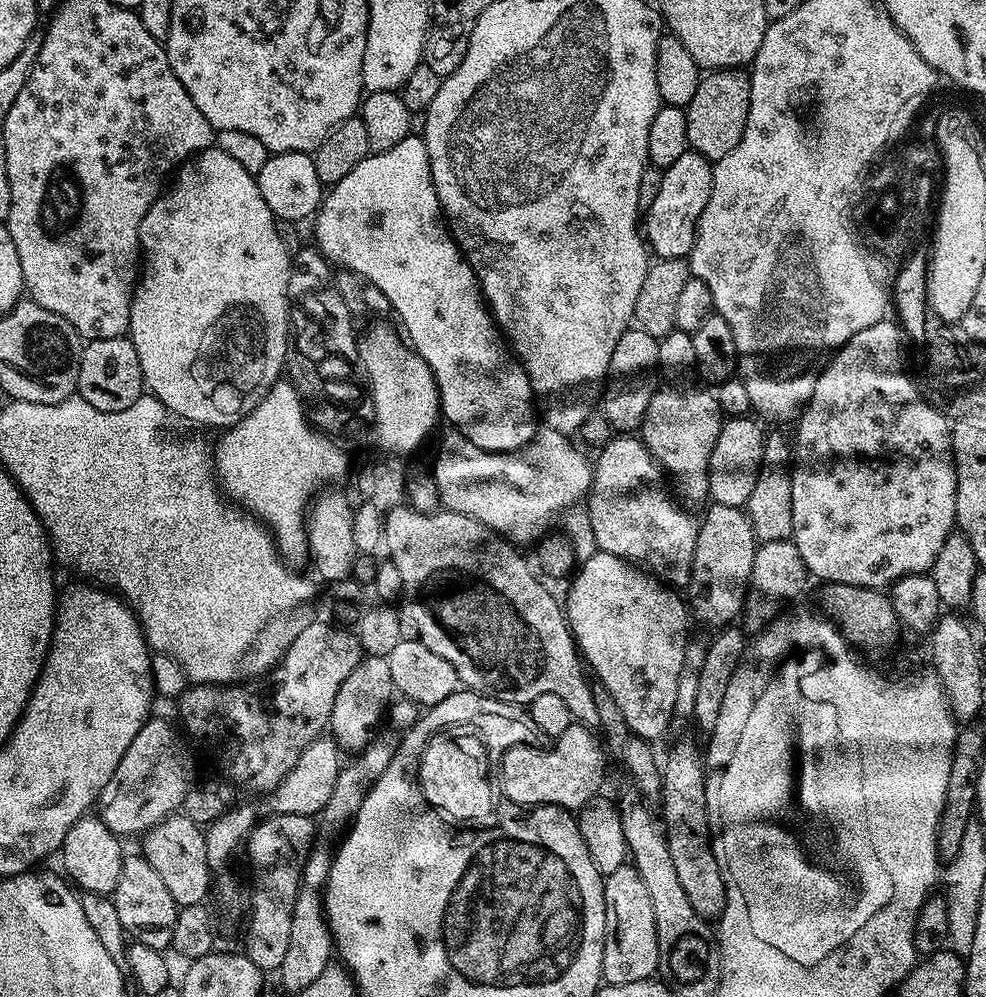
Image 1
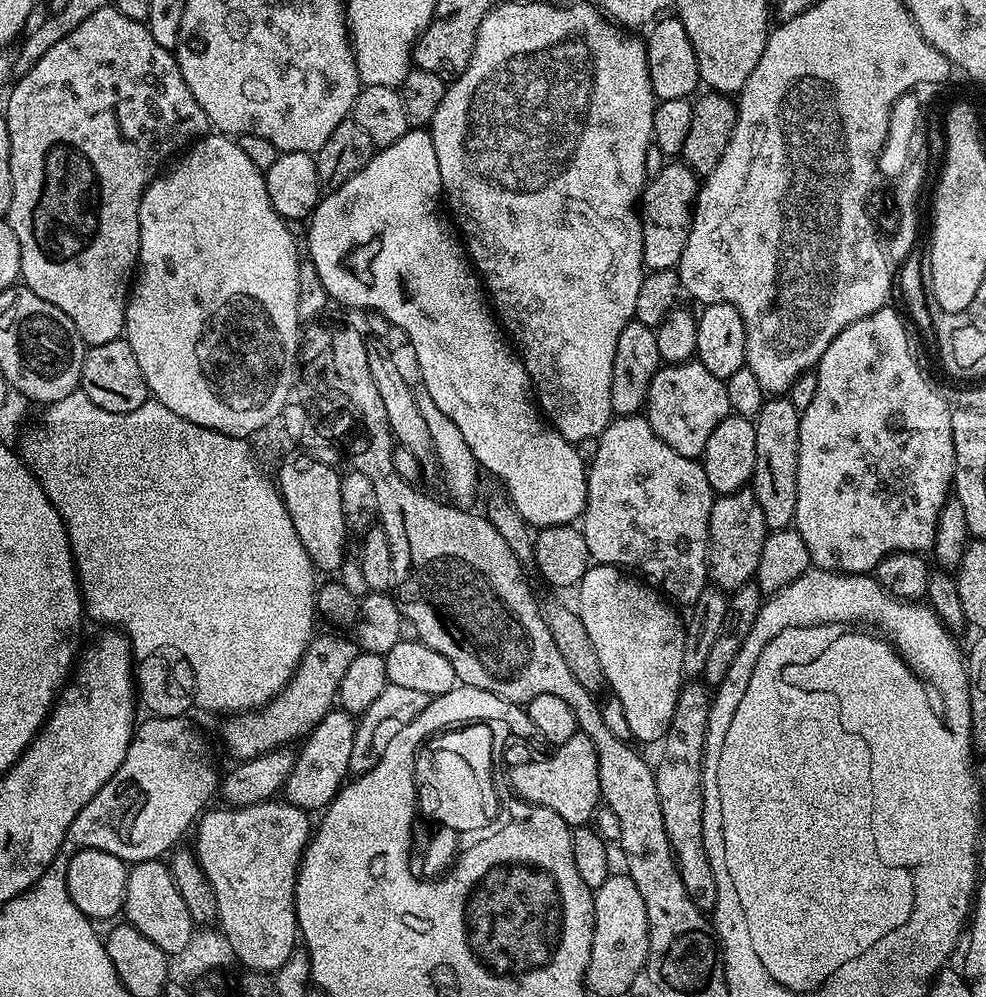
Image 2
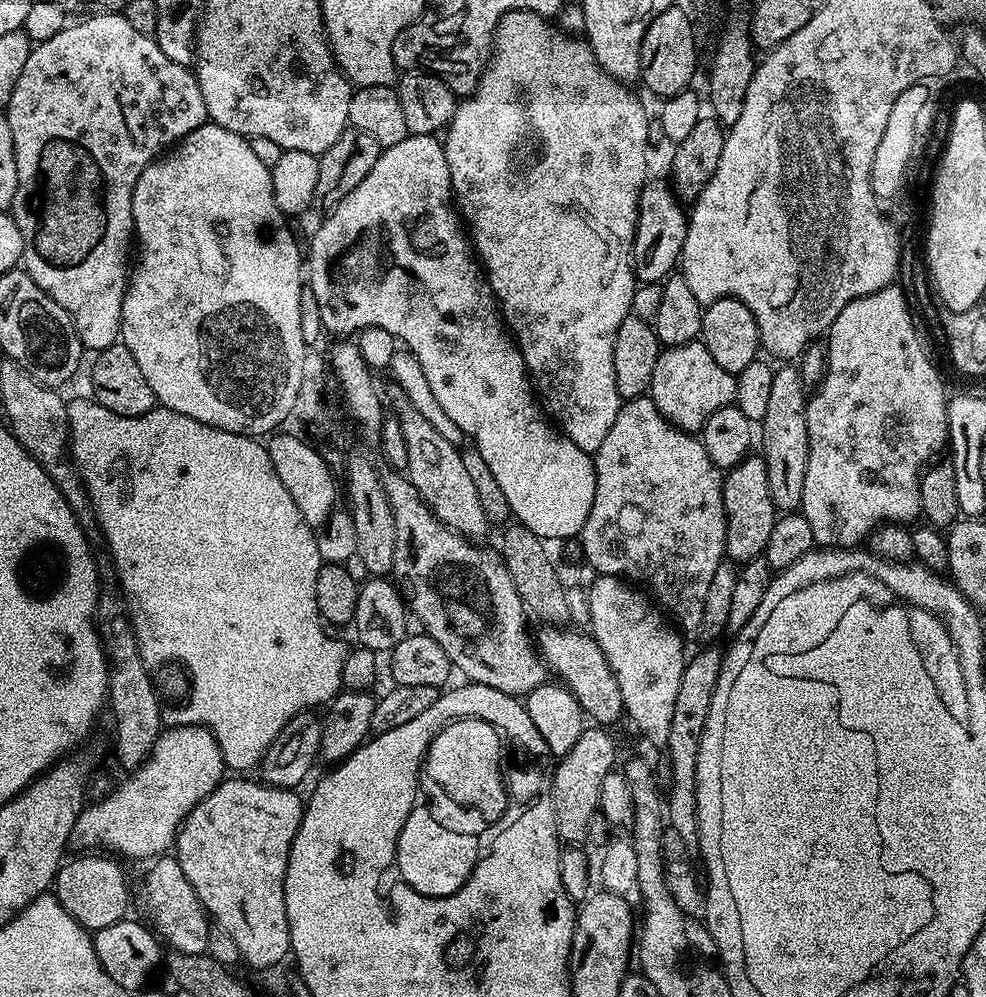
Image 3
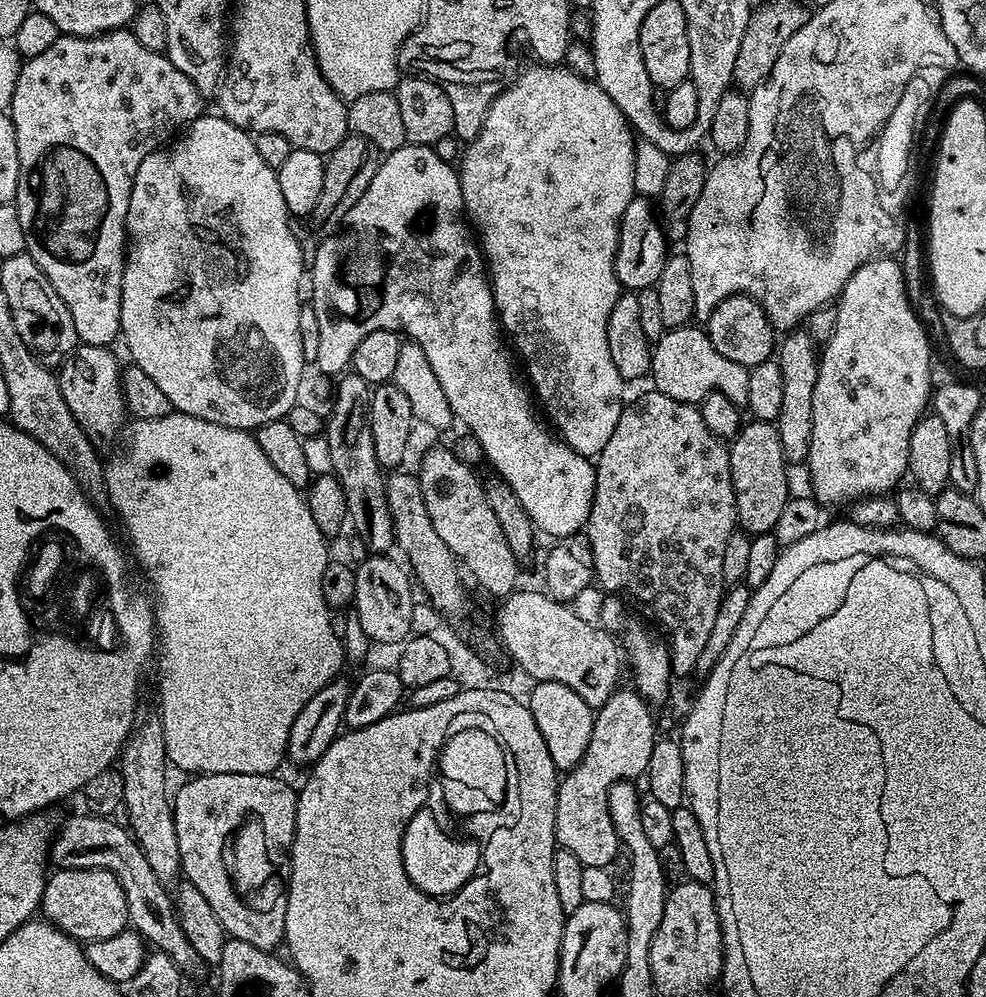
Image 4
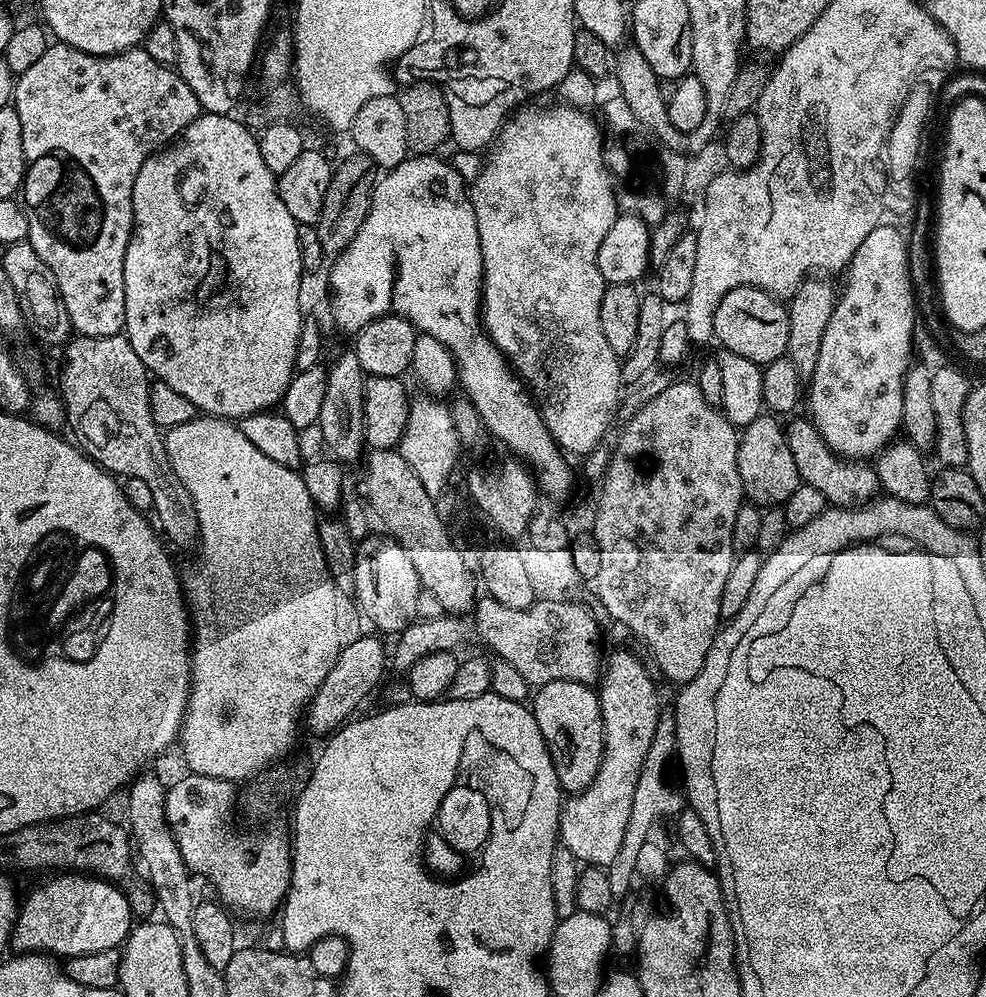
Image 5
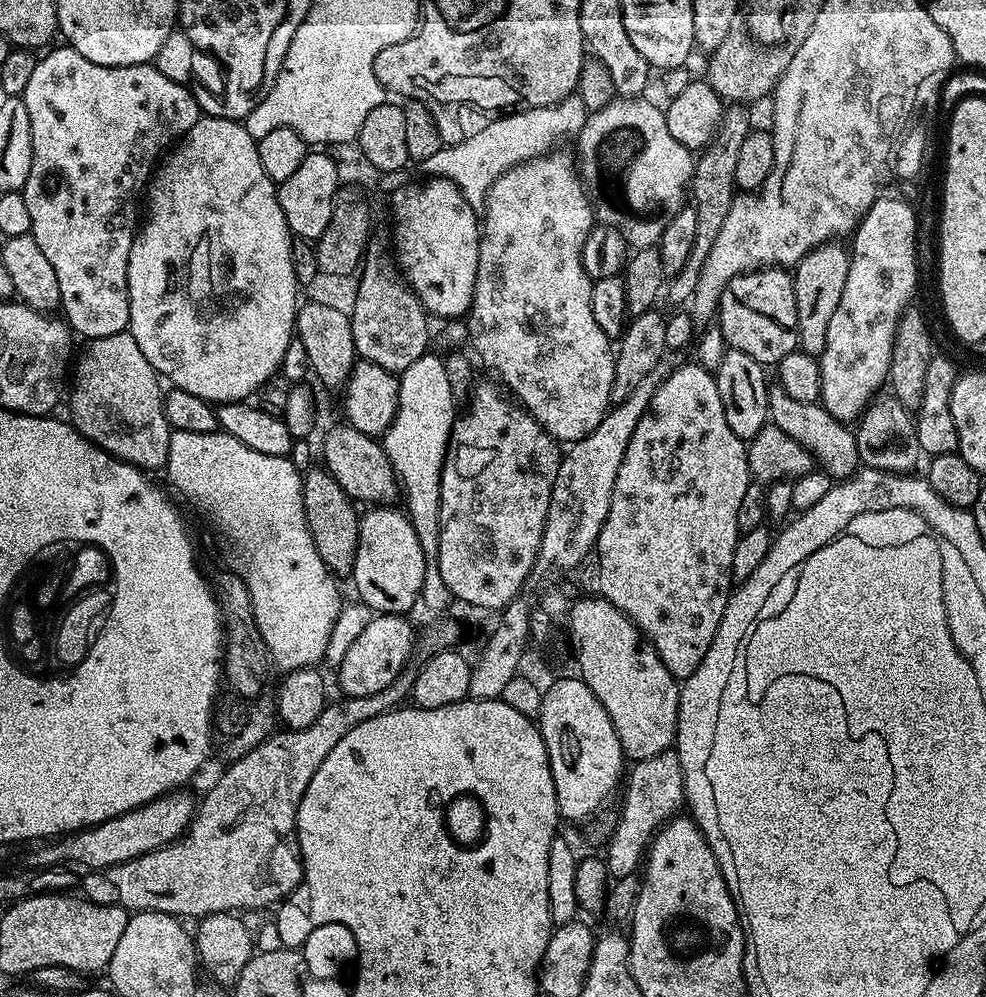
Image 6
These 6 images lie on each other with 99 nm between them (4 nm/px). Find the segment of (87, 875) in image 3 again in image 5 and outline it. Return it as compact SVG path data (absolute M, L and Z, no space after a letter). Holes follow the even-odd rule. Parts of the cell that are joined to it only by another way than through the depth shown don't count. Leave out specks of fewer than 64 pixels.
M76 878L80 880L52 880L45 888L40 888L36 892L36 896L32 896L28 900L28 904L21 903L18 908L18 919L16 925L12 928L12 939L10 941L13 949L17 953L47 953L59 954L61 957L67 958L70 956L77 956L78 954L98 954L102 950L110 950L117 946L123 945L127 935L134 927L134 913L132 905L128 903L128 897L123 891L119 892L119 887L110 886L109 881L103 878Z

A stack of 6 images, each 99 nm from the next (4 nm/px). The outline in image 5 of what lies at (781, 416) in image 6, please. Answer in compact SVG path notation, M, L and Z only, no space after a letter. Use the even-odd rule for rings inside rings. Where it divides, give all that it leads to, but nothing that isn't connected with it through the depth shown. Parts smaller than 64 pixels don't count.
M811 419L792 420L786 424L786 435L790 454L794 454L794 463L798 465L798 474L803 483L814 486L828 499L833 508L861 508L863 504L869 504L871 500L877 499L881 491L878 482L878 474L871 463L850 460L838 456L818 434L816 425Z

